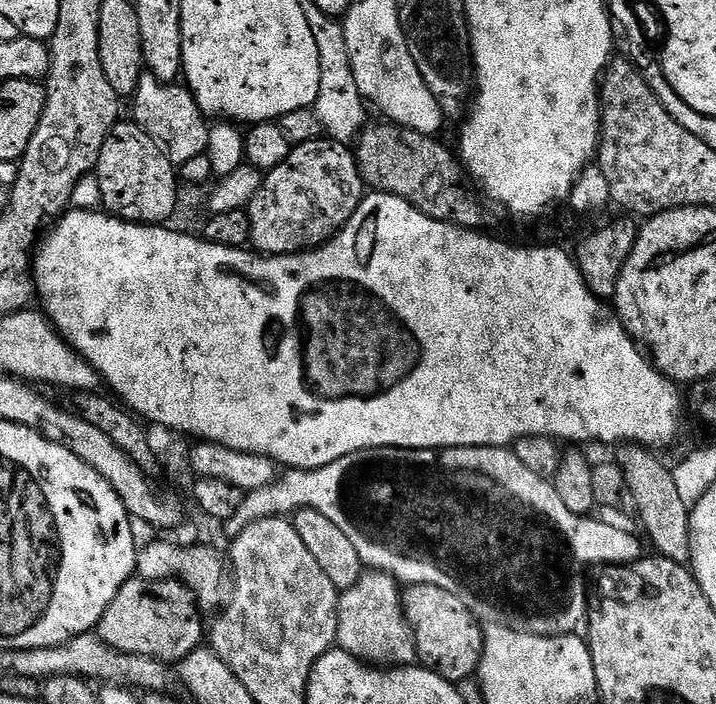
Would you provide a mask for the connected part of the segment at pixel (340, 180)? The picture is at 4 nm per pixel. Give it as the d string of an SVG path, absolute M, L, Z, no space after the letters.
M327 138L295 145L286 162L265 175L258 194L248 204L251 247L266 256L290 256L321 247L347 226L365 195L366 185L360 176L355 151L349 145Z

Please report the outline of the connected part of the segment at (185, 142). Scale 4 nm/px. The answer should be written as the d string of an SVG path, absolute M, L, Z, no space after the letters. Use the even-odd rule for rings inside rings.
M146 74L138 82L138 90L131 104L132 112L136 115L133 116L134 123L146 130L150 138L154 138L158 150L162 150L162 154L166 154L174 166L181 166L189 162L190 158L207 153L210 124L187 87L179 83L164 84Z

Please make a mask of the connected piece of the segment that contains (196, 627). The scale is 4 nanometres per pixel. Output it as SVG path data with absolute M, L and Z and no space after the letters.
M133 578L114 594L114 602L106 606L106 614L102 614L94 631L106 646L122 650L122 654L138 654L176 666L201 647L203 636L205 639L206 624L200 621L200 616L202 609L196 597L179 579L146 581Z

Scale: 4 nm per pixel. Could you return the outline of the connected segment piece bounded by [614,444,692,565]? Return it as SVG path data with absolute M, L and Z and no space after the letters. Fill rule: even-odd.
M622 444L615 449L614 463L620 467L630 491L634 493L635 515L640 516L640 524L648 535L659 555L670 558L674 562L687 565L692 559L690 554L690 506L682 502L674 482L674 474L669 465L659 460L657 453L651 448L639 444Z

